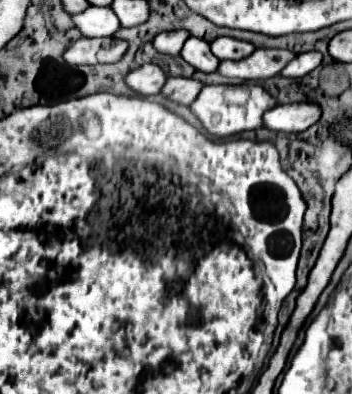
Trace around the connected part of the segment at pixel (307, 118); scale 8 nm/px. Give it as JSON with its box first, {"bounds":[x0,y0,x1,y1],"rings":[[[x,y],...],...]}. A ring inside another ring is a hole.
{"bounds":[263,104,321,132],"rings":[[[279,104],[263,114],[263,126],[275,132],[303,132],[321,116],[315,104]]]}

